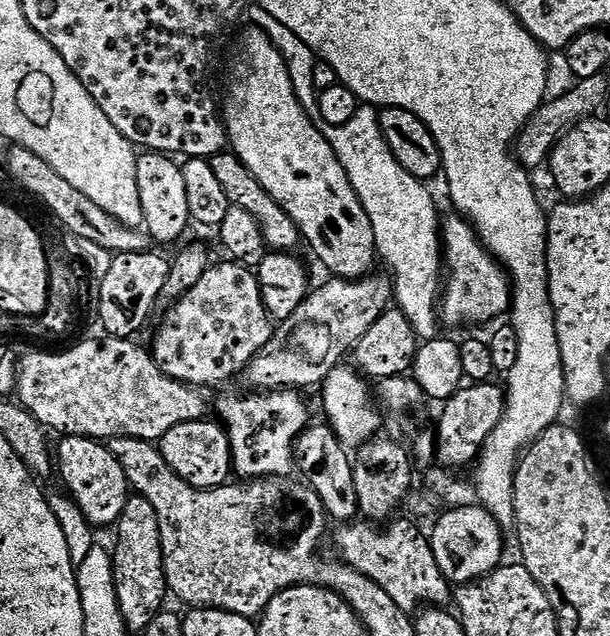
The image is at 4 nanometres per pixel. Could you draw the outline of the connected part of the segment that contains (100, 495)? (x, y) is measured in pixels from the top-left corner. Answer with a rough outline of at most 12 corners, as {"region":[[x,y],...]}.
{"region":[[72,434],[56,470],[91,523],[113,527],[128,483],[109,445]]}

